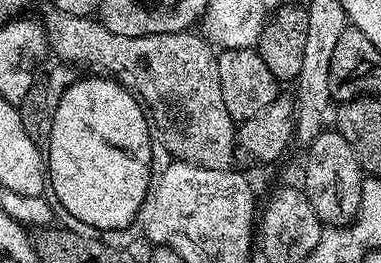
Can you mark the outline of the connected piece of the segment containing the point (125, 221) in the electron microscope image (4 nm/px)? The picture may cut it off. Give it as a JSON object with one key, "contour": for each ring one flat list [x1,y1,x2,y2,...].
{"contour":[[90,75,94,76,68,85,53,105,48,188,54,191,57,207,87,224,82,226,99,233,114,232,139,219,145,196,152,189,152,124,145,107,129,88,105,75]]}

